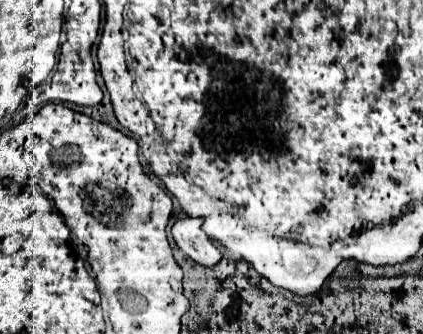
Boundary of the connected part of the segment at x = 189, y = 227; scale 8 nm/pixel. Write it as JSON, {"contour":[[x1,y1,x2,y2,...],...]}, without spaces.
{"contour":[[177,219,171,231,179,249,195,263,203,267,213,267,221,261,221,251,213,247,213,241,201,229,201,219]]}

